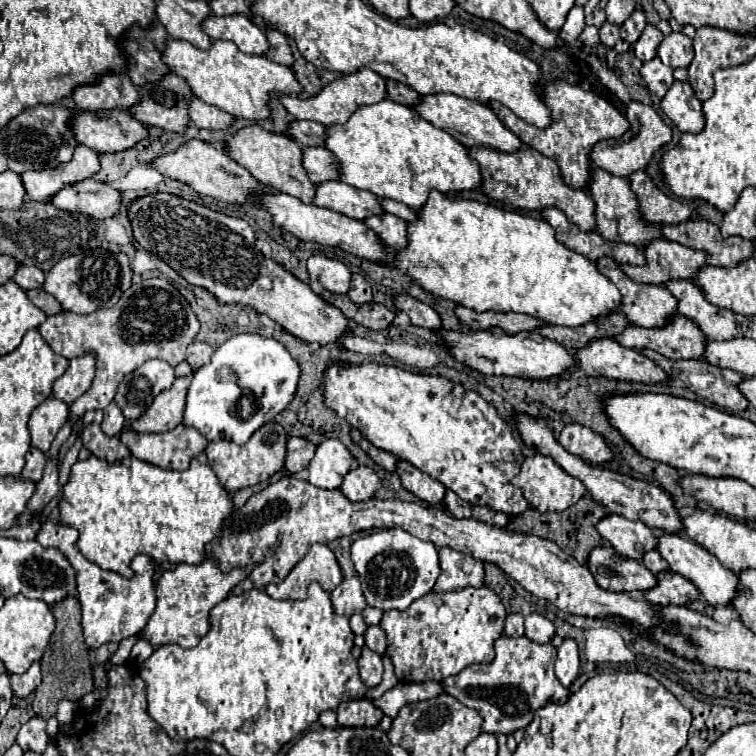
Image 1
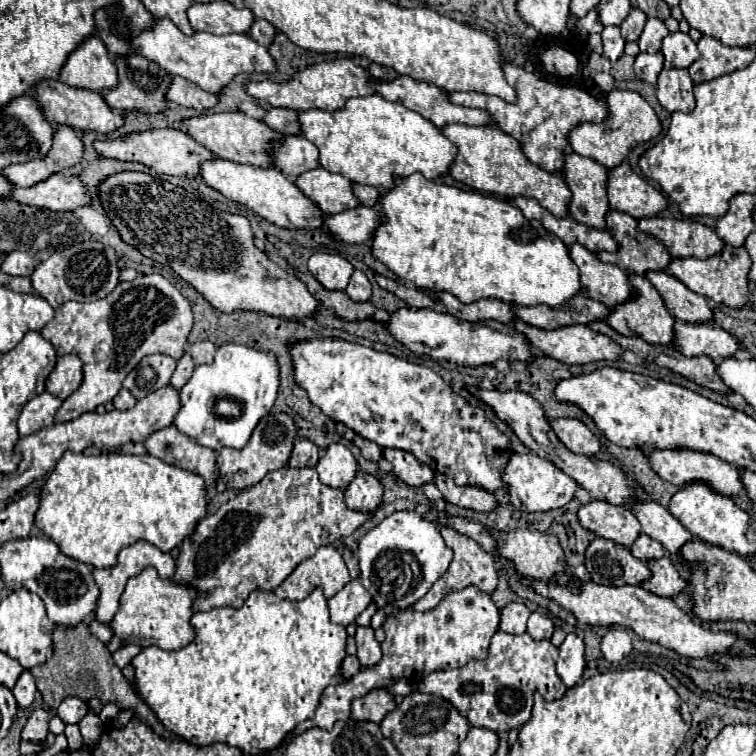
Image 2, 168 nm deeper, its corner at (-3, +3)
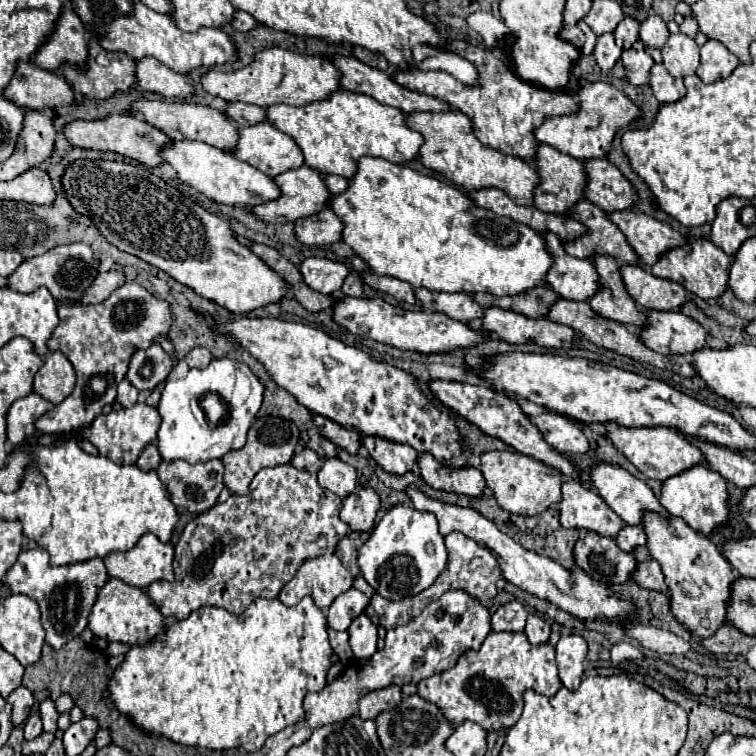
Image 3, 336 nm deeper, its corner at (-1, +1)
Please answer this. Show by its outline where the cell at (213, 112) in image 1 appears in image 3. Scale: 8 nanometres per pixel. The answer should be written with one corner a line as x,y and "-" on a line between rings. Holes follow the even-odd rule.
152,56
136,60
136,84
142,90
158,92
164,98
188,98
192,94
192,86
186,78

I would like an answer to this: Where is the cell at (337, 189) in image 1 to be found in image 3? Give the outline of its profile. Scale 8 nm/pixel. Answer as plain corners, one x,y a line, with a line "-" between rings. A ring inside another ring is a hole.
302,166
302,168
296,168
296,170
286,170
286,172
278,174
278,176
274,176
272,180
278,184
280,196
276,200
270,200
270,202
264,202
264,204
258,204
258,206
250,208
250,212
262,222
268,222
268,224
294,222
298,218
304,218
304,216
310,216
310,214
318,214
328,204
330,192
324,186
322,174
318,170

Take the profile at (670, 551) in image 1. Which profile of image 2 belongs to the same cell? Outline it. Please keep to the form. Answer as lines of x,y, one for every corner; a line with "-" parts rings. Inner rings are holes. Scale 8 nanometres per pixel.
636,500
634,506
630,506
636,514
636,518
642,524
642,532
648,534
652,540
658,540
674,562
678,562
684,568
694,568
696,562
686,562
680,554
680,548
694,540
694,536
658,502
652,500

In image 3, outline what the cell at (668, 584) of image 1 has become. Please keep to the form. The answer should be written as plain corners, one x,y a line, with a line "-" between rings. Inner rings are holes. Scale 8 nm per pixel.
636,546
634,558
636,558
636,570
630,574
630,578
638,582
642,588
666,592
668,586
664,584
664,574
660,570
660,564
648,554
646,546

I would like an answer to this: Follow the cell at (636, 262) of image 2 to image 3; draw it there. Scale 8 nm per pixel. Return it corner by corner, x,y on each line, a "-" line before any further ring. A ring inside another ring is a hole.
582,198
572,206
570,216
586,226
586,234
566,242
566,252
570,256
592,258
594,254
608,254
624,264
638,264
624,234
608,220
604,210

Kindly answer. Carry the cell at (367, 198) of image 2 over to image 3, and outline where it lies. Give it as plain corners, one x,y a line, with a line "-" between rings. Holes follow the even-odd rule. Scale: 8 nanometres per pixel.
324,174
322,178
324,178
324,184
326,184
326,188
328,188
332,194
340,194
340,192
344,192
344,190
348,188
348,180
346,180
346,178
342,178
342,176

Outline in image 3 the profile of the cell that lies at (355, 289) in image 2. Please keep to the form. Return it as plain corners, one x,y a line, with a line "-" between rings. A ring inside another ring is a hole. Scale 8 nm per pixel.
350,272
350,274
346,276
346,282
344,282
344,286
342,286
342,294
346,294
346,296
356,296
356,298
362,296
362,278
360,278
356,272

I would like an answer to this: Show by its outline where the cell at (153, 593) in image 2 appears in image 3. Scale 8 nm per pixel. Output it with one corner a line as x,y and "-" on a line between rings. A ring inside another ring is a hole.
110,578
102,588
98,588
96,602
88,616
88,628
96,638
138,646
162,634
166,628
166,618
154,608
152,600
144,590
128,586
118,578

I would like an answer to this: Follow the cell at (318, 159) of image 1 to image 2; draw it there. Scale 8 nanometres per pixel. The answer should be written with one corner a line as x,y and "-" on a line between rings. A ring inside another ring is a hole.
284,136
284,144
274,150
274,160
276,168
288,178
298,178
320,166
318,148
304,136

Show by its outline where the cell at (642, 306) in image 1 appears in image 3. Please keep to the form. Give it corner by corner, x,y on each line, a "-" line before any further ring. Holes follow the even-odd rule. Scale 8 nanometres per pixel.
546,232
542,234
546,242
546,250
554,258
554,266
546,274
546,284
566,300
588,300
592,294
598,292
598,274
594,264
584,258
574,258
564,252
562,240

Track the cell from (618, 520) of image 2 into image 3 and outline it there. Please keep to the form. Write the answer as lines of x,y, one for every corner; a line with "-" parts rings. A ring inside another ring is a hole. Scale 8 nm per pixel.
566,480
562,484
560,500
560,524
564,528
594,530
602,536
614,538
624,526
620,516
588,486
578,480

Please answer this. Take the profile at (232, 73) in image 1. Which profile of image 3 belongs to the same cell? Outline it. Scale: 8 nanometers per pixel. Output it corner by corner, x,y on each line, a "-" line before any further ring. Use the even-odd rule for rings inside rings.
142,2
132,4
130,16
120,16
106,26
96,26
94,34
98,36
98,44
104,50
124,52
134,60
154,56
156,60
160,60
162,64
180,74
186,74
194,66
216,66
236,58
236,48
226,32
218,28
200,28
198,32
182,32
174,26
174,22
166,14
150,10

